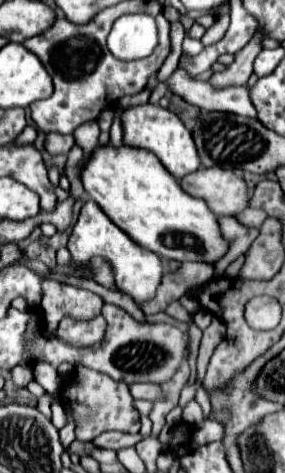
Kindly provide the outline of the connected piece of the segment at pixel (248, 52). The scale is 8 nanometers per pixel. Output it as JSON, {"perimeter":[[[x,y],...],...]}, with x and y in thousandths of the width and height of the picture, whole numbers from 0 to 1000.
{"perimeter":[[[905,63],[891,72],[891,80],[842,110],[828,110],[821,131],[786,152],[751,152],[730,173],[744,182],[765,182],[765,186],[779,186],[779,182],[863,182],[870,165],[891,152],[884,135],[919,106],[919,80],[926,80],[926,68]]]}

